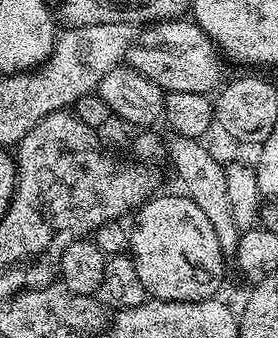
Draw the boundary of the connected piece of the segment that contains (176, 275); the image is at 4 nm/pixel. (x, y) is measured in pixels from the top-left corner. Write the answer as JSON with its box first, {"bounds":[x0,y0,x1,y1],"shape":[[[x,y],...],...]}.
{"bounds":[130,195,226,302],"shape":[[[157,195],[135,213],[136,225],[130,228],[130,255],[138,266],[138,278],[154,300],[198,302],[217,295],[224,280],[226,257],[217,235],[202,209],[188,196]]]}

